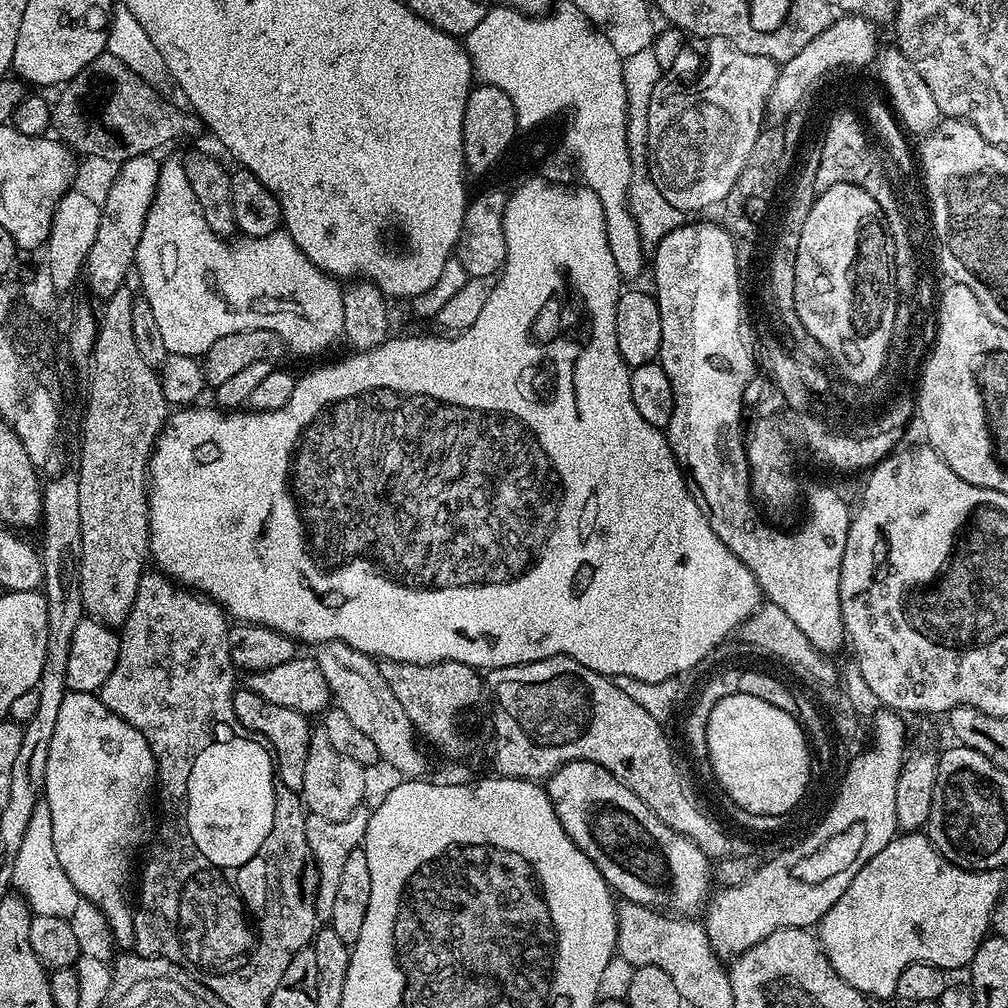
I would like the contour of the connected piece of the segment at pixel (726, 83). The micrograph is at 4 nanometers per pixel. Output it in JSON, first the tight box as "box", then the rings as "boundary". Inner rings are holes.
{"box":[647,36,778,214],"boundary":[[[713,36],[707,41],[708,44],[708,65],[704,68],[704,73],[700,76],[697,84],[684,84],[681,88],[675,88],[672,84],[660,82],[653,91],[649,104],[649,136],[647,147],[647,159],[652,159],[652,172],[650,171],[650,179],[660,188],[661,194],[670,202],[672,206],[677,207],[683,214],[689,212],[700,212],[703,208],[712,208],[723,205],[727,195],[730,194],[731,187],[738,180],[743,167],[746,166],[747,159],[750,158],[750,152],[754,148],[755,140],[758,138],[762,125],[765,123],[764,112],[766,116],[766,105],[769,103],[772,95],[772,87],[776,81],[776,73],[778,71],[777,61],[772,60],[769,56],[759,56],[758,54],[746,54],[742,50],[738,50],[736,45],[731,44],[728,40],[723,40],[720,36]]]}

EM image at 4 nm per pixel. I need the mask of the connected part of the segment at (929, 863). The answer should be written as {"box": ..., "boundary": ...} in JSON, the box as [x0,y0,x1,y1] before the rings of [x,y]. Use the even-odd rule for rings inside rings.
{"box":[818,831,1005,1001],"boundary":[[[923,831],[898,834],[885,848],[878,850],[878,854],[874,854],[874,858],[870,858],[870,862],[866,866],[862,866],[862,870],[858,870],[858,874],[854,878],[854,882],[850,882],[846,894],[842,894],[842,898],[838,898],[838,902],[834,902],[834,906],[830,906],[830,910],[826,910],[826,914],[820,919],[818,925],[819,942],[824,948],[830,966],[834,966],[836,973],[847,984],[854,986],[854,990],[864,993],[869,998],[875,998],[877,1001],[879,1001],[878,999],[891,1001],[896,994],[898,977],[902,974],[902,970],[906,970],[906,966],[932,964],[935,968],[951,970],[951,968],[967,969],[971,965],[978,946],[984,941],[984,937],[989,935],[992,928],[992,916],[996,912],[996,905],[999,904],[1001,896],[1005,895],[1004,874],[999,868],[985,872],[971,872],[960,868],[954,862],[947,860]]]}

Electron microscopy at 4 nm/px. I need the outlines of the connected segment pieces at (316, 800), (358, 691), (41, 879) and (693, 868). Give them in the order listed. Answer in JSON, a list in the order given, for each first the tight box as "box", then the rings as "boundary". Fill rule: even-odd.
[{"box":[302,730,368,820],"boundary":[[[323,730],[313,731],[310,742],[310,754],[306,754],[306,770],[302,777],[302,803],[311,815],[341,820],[350,818],[361,807],[364,791],[368,788],[368,776],[365,765],[338,754],[334,746],[330,746],[330,738],[326,738]]]},{"box":[314,640,428,778],"boundary":[[[337,640],[328,644],[321,644],[315,649],[314,659],[316,665],[322,670],[328,688],[332,691],[332,700],[335,707],[340,708],[354,722],[366,738],[374,741],[378,746],[381,761],[389,764],[399,775],[404,778],[420,778],[425,775],[428,760],[424,757],[422,749],[416,745],[417,730],[406,718],[406,710],[402,710],[402,702],[394,698],[394,690],[386,686],[386,678],[382,678],[379,663],[373,657],[367,656]]]},{"box":[12,802,82,921],"boundary":[[[39,802],[34,806],[30,822],[27,823],[25,838],[14,863],[12,888],[22,897],[32,916],[46,915],[69,921],[82,899],[74,882],[66,878],[62,862],[58,862],[58,854],[54,851],[54,826],[50,823],[50,806],[46,803]]]},{"box":[546,760,712,918],"boundary":[[[575,760],[569,764],[563,764],[554,775],[547,777],[546,787],[548,797],[552,799],[558,822],[562,822],[566,834],[570,834],[570,838],[578,846],[578,850],[582,850],[586,854],[586,858],[590,858],[594,862],[594,866],[598,866],[602,878],[617,897],[624,896],[620,898],[623,898],[629,904],[641,904],[647,908],[675,914],[681,918],[695,917],[697,915],[695,912],[698,911],[697,913],[699,913],[705,907],[710,896],[708,883],[712,880],[712,868],[708,865],[711,864],[709,856],[702,850],[698,850],[698,846],[694,842],[690,842],[682,834],[670,830],[670,826],[666,826],[666,822],[662,822],[658,818],[658,814],[654,814],[654,810],[650,810],[650,806],[646,806],[646,802],[642,802],[642,798],[638,798],[638,794],[634,794],[634,790],[630,790],[625,784],[618,782],[618,778],[614,778],[614,774],[610,770],[606,770],[594,762]]]}]

